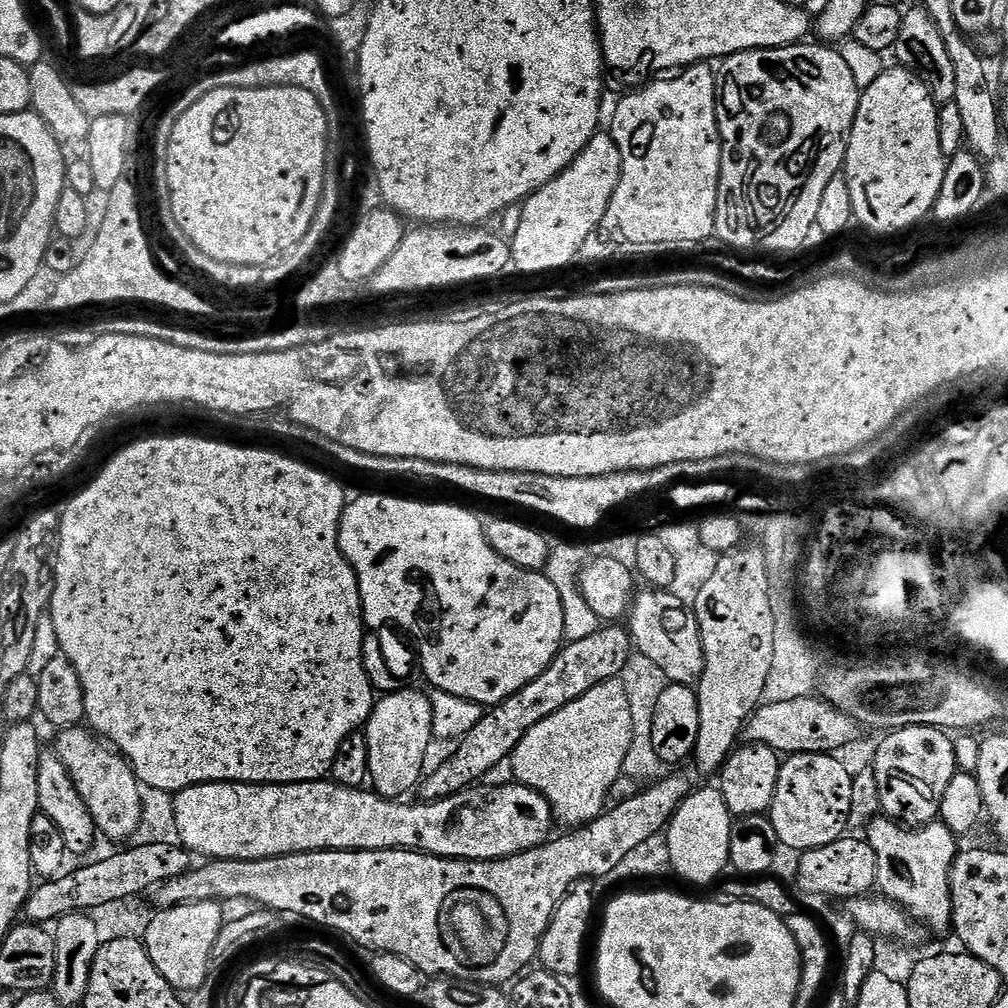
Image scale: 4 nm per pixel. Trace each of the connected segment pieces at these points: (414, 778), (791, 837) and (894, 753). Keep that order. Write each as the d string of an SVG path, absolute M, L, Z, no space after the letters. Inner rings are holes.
M390 692L381 695L375 701L372 714L366 725L368 737L368 778L376 795L385 800L404 798L408 791L415 789L425 775L424 759L428 756L428 747L434 744L432 735L432 702L420 692Z
M797 752L789 755L780 765L778 786L770 809L770 819L778 838L785 849L793 848L796 854L809 852L811 848L830 846L830 842L841 839L849 827L848 815L852 804L853 773L846 770L833 754L827 752Z
M913 724L910 728L897 728L889 731L885 736L888 737L886 737L884 741L881 739L879 743L877 743L876 761L874 765L877 776L876 789L881 798L881 813L883 813L887 819L895 820L896 823L901 826L923 826L933 823L940 815L940 803L942 802L942 798L946 795L946 788L950 785L950 778L954 778L958 771L958 765L956 765L956 748L952 745L951 738L948 737L951 735L942 728L929 728L927 724Z

